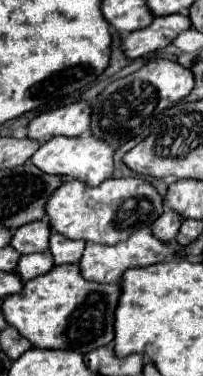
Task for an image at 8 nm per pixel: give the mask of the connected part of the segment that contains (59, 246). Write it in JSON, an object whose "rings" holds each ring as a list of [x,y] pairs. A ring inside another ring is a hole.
{"rings":[[[53,231],[51,239],[49,239],[51,247],[49,251],[53,253],[55,265],[65,265],[65,263],[79,263],[83,249],[85,249],[85,241],[73,241],[63,237],[61,233]]]}

